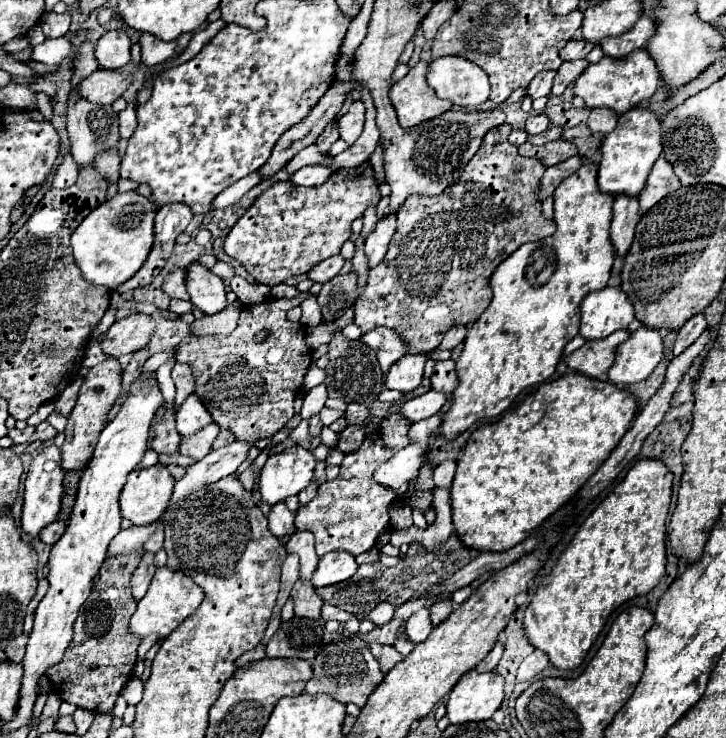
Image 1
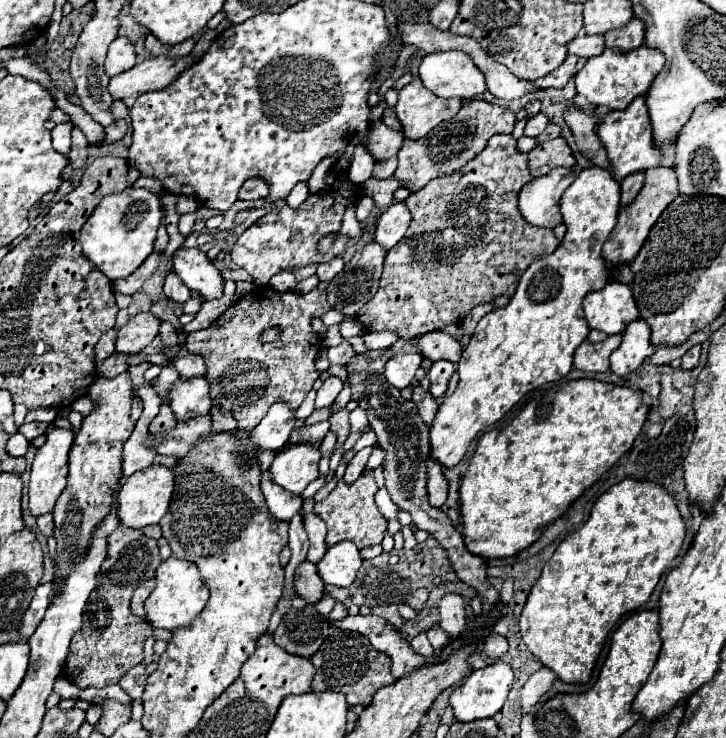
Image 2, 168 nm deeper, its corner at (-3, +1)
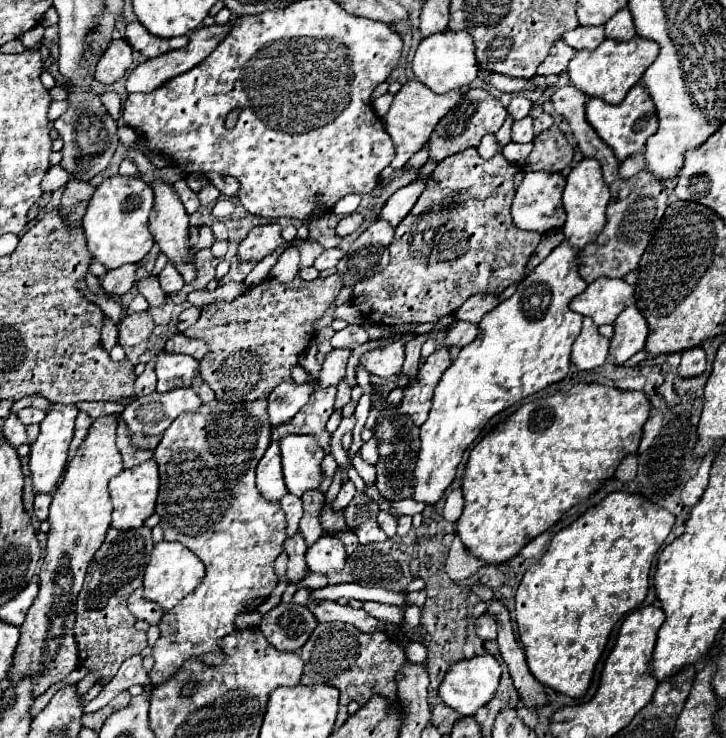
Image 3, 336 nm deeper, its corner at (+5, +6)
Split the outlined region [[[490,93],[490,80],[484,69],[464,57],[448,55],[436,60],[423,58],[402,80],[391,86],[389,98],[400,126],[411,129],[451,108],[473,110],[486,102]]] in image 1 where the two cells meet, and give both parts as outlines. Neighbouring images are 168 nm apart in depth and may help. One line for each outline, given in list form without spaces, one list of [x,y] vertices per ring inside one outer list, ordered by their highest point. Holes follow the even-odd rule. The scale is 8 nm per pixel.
[[[455,55],[440,57],[436,60],[428,59],[426,81],[438,98],[453,103],[456,109],[473,110],[486,102],[491,93],[490,80],[486,71],[469,59]]]
[[[422,59],[409,69],[406,76],[393,84],[389,98],[396,110],[398,122],[404,129],[411,129],[424,121],[436,118],[454,108],[453,103],[440,99],[428,86],[426,73],[428,60]]]

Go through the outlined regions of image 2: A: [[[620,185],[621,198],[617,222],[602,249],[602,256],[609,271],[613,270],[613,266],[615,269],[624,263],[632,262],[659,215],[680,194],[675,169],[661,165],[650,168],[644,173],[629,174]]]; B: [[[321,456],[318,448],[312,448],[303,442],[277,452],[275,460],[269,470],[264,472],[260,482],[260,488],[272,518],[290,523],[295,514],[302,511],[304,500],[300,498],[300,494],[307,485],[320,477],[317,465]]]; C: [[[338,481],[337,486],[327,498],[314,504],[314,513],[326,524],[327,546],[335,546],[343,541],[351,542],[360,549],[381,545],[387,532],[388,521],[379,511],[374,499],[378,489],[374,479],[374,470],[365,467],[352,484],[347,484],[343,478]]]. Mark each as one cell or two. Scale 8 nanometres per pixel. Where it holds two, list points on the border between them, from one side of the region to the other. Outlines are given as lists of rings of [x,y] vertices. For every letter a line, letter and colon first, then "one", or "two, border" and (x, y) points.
A: two, border (644, 173), (643, 185), (634, 200), (620, 207)
B: two, border (268, 470), (268, 475), (273, 482), (290, 493), (299, 495)
C: one

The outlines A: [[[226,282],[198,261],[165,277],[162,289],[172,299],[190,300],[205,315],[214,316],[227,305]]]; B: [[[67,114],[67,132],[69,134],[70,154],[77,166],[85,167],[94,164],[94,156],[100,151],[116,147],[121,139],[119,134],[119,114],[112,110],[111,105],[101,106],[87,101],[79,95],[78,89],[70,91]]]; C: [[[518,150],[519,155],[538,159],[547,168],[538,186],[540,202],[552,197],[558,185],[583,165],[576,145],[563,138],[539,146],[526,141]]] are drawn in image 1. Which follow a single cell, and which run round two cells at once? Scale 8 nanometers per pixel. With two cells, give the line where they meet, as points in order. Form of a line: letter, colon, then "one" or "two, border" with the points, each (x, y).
A: two, border (185, 268), (186, 289), (190, 299)
B: one
C: two, border (576, 156), (571, 156), (547, 168)

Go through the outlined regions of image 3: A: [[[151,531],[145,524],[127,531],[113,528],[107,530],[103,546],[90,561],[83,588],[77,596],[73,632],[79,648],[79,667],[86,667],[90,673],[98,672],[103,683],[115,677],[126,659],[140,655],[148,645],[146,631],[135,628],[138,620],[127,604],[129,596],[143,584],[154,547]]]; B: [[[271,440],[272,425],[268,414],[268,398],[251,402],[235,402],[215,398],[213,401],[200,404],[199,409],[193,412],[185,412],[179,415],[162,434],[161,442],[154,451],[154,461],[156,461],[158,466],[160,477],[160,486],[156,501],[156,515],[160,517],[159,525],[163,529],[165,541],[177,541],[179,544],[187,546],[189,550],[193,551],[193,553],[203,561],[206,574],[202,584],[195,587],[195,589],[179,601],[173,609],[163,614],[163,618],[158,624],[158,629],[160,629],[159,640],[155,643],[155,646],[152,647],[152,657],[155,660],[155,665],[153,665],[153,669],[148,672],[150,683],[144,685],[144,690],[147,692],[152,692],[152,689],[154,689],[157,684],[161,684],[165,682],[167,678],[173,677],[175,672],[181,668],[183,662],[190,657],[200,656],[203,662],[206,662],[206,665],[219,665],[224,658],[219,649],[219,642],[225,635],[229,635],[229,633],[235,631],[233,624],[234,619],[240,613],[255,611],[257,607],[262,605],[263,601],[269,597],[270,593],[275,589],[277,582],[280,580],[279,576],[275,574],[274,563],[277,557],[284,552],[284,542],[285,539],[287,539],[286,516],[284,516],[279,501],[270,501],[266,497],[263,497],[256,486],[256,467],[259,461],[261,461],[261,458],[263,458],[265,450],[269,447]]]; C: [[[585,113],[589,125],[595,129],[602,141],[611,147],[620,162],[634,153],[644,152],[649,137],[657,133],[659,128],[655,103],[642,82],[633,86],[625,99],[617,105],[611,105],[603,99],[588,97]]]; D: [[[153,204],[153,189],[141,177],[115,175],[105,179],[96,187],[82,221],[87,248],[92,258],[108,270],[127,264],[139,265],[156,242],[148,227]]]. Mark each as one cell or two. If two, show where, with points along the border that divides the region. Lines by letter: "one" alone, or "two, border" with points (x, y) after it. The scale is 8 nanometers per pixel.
A: one
B: one
C: one
D: one

